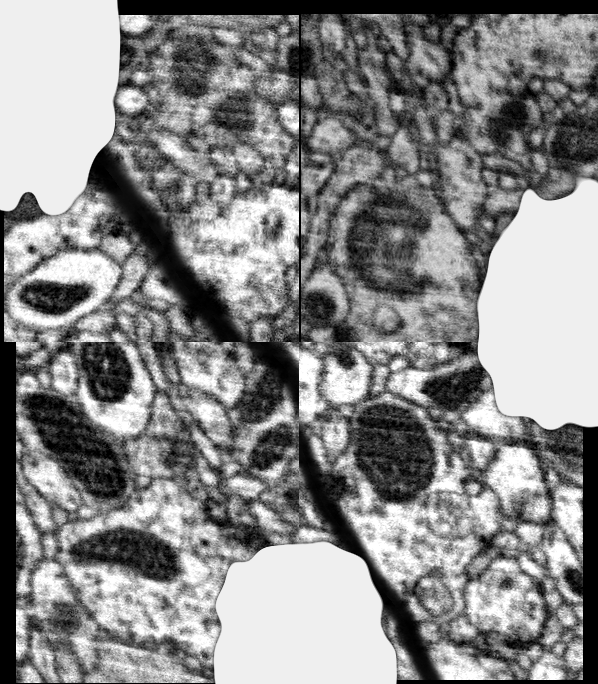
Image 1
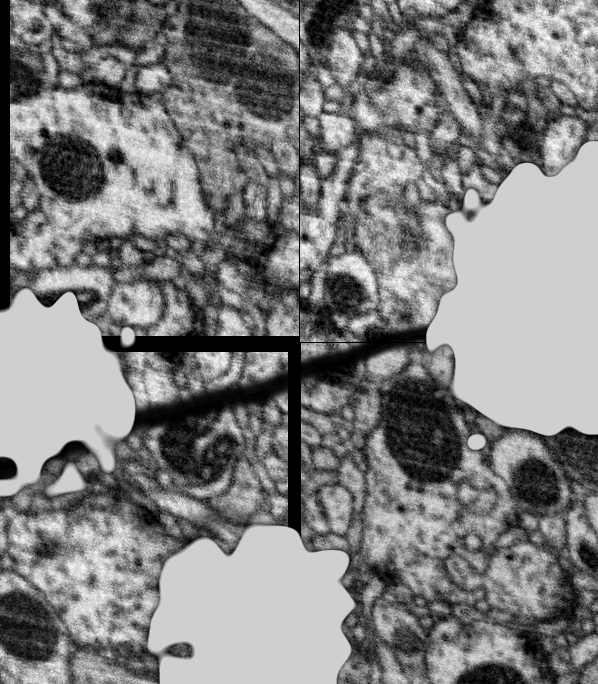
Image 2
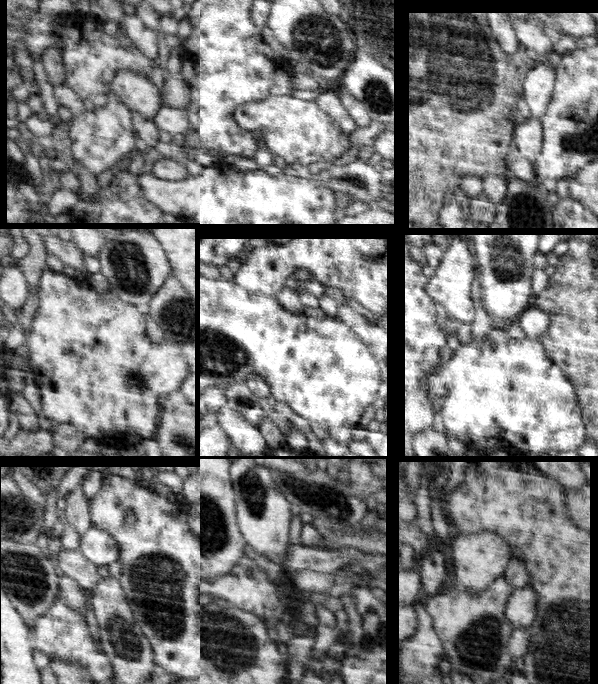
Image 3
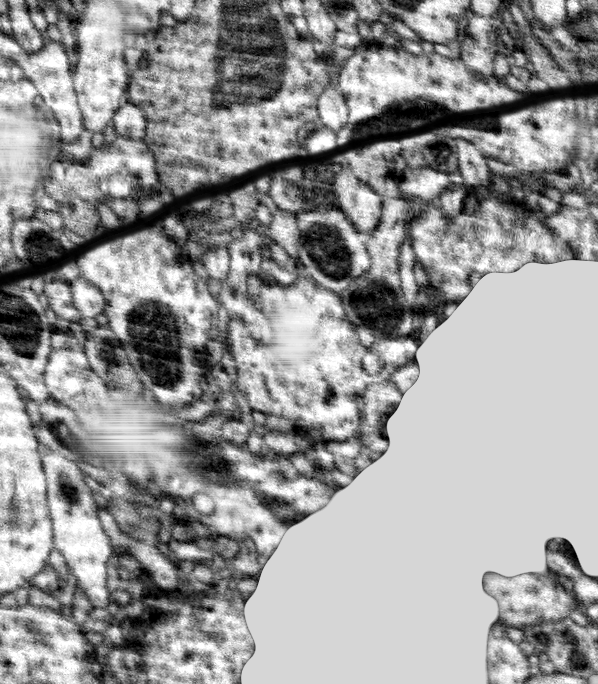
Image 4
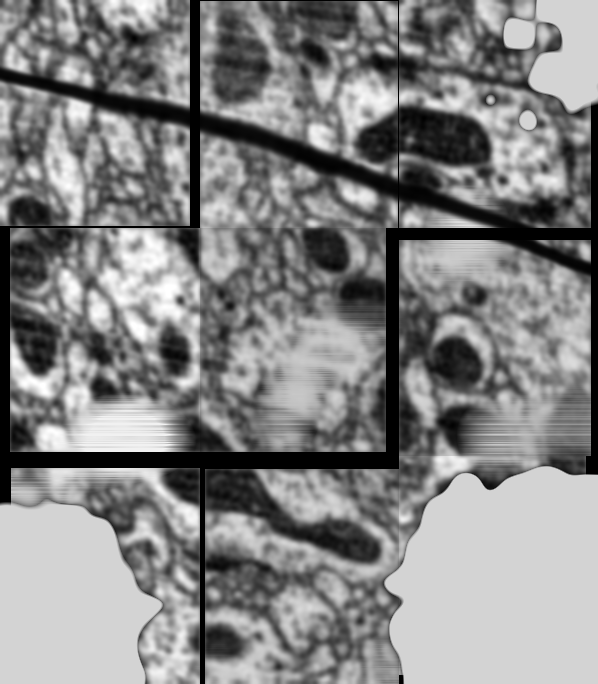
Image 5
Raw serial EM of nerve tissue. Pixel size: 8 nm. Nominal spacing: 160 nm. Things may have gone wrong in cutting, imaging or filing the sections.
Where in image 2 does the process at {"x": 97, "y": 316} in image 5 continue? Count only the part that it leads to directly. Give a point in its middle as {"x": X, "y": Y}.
{"x": 136, "y": 304}

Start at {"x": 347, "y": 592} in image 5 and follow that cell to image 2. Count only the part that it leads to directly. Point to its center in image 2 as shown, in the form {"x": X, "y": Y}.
{"x": 336, "y": 500}

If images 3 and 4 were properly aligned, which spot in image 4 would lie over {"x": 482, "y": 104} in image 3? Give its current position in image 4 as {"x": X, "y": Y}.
{"x": 277, "y": 105}

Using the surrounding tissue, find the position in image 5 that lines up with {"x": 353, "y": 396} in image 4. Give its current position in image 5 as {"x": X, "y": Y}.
{"x": 347, "y": 387}

